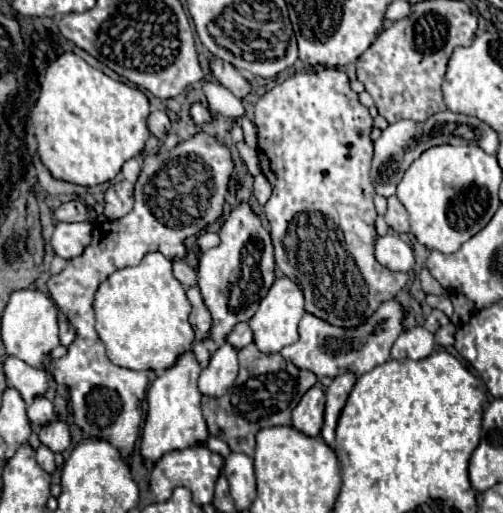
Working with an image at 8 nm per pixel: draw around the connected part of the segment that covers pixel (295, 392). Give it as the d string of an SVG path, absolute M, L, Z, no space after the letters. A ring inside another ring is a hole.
M247 345L239 349L239 375L231 389L219 399L203 397L203 417L207 421L209 433L225 441L233 453L253 455L255 449L255 433L265 427L289 425L291 411L303 397L307 389L317 383L315 373L295 367L291 361L285 361L279 353L265 355L255 349L255 345Z

